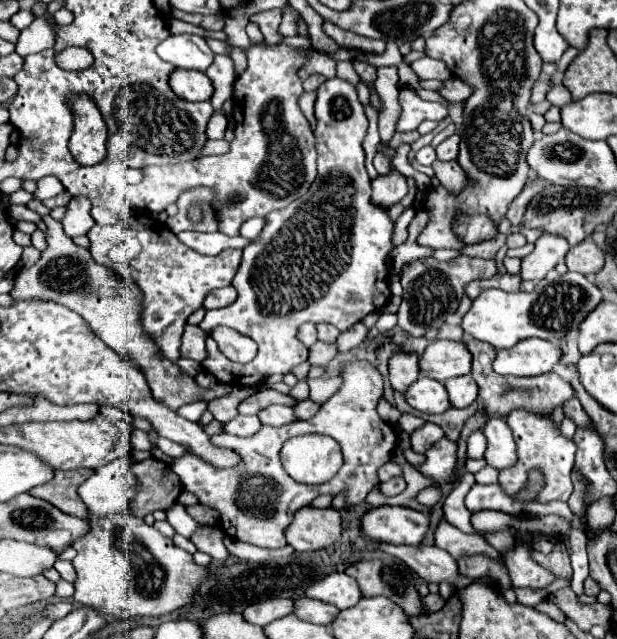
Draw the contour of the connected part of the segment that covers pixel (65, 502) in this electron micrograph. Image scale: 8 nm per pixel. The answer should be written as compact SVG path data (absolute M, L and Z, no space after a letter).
M55 470L55 478L49 484L37 486L33 488L33 496L43 498L47 502L51 502L53 506L57 506L59 510L77 516L77 518L87 518L89 510L85 508L85 504L79 500L77 488L91 476L91 470L73 470L73 472L61 472Z

